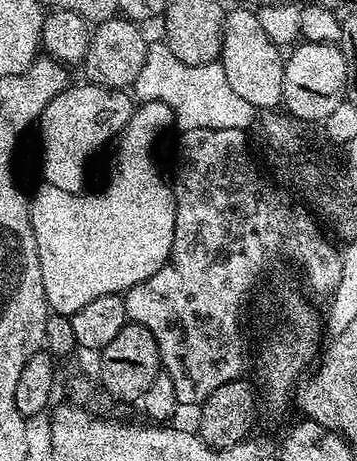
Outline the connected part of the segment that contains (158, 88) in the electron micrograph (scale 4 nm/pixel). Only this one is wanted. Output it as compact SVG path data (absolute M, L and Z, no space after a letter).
M164 43L149 45L143 71L131 86L132 92L141 101L165 103L173 112L173 120L178 130L187 129L244 129L248 130L255 121L255 110L247 99L231 91L227 74L220 63L212 65L188 65L175 55Z

